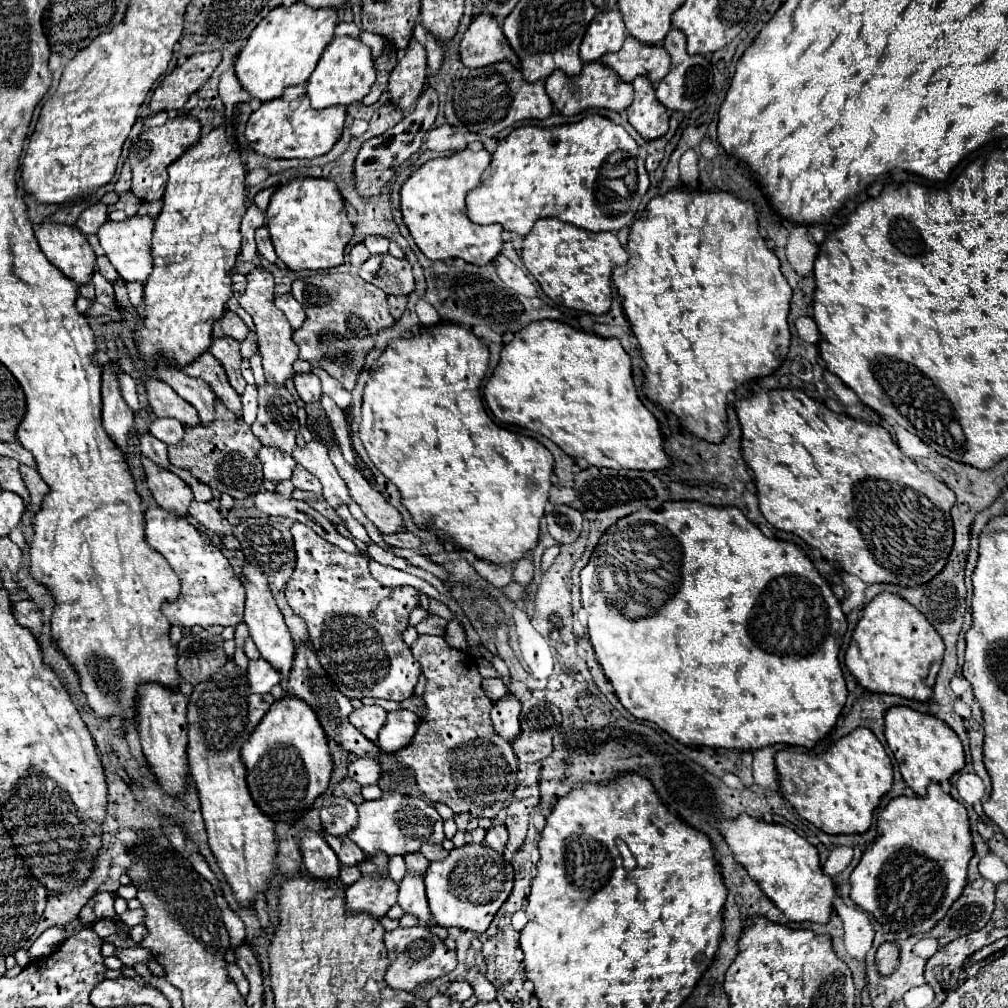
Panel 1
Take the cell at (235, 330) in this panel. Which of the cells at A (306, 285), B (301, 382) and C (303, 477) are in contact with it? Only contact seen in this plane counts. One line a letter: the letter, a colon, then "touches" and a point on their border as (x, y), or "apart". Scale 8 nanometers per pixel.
A: apart
B: apart
C: apart

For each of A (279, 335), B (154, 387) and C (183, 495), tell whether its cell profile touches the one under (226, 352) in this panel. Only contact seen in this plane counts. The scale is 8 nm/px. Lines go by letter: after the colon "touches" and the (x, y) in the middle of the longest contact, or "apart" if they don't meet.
A: apart
B: apart
C: apart

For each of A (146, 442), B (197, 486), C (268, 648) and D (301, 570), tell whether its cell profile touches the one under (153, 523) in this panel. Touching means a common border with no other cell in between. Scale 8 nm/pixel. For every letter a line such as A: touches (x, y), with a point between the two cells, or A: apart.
A: apart
B: apart
C: touches (244, 598)
D: apart

